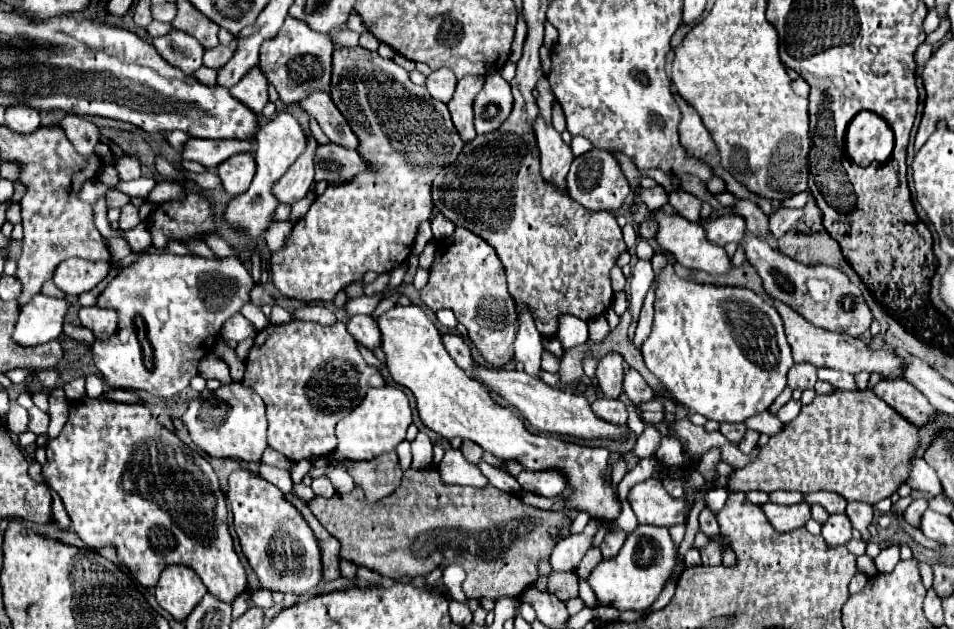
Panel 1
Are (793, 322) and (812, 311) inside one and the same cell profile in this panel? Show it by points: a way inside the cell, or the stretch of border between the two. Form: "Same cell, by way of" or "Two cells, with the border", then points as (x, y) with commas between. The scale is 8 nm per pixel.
Two cells, with the border (771, 300), (776, 299), (784, 302), (784, 304), (793, 308), (800, 316), (808, 320), (808, 322), (822, 328), (822, 330), (861, 337)

